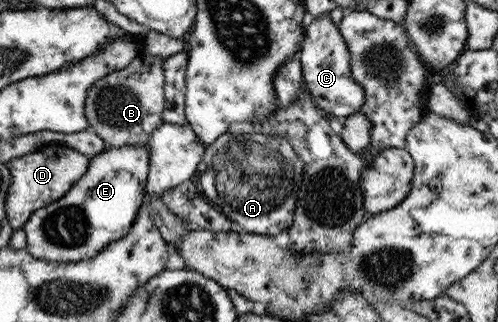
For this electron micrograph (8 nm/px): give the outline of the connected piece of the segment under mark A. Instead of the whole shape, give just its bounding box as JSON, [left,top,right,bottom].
[199,133,304,237]

